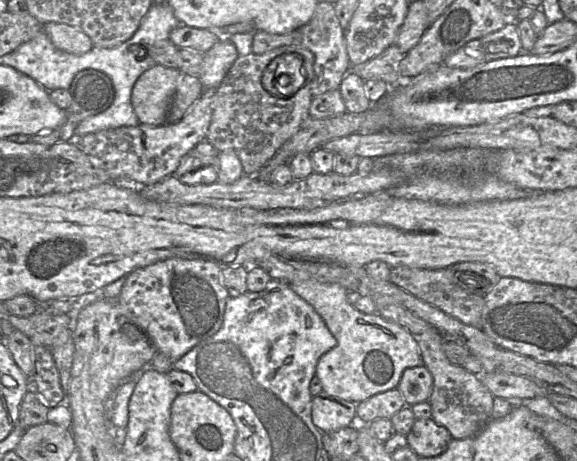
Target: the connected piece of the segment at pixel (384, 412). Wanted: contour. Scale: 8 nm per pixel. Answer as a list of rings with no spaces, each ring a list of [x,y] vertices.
[[[397,388],[377,393],[356,405],[356,415],[365,423],[378,418],[390,419],[393,414],[406,405]]]

